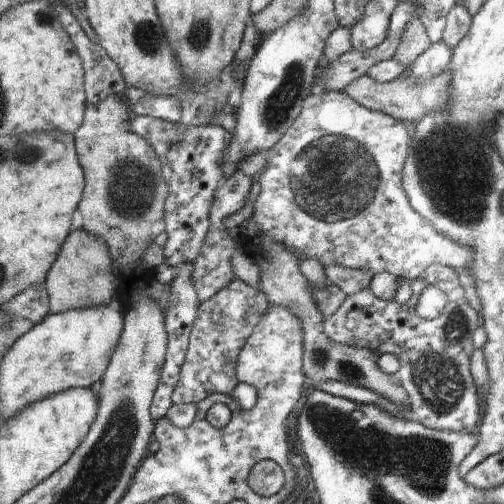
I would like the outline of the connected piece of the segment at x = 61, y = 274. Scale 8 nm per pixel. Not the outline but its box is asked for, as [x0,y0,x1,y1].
[46,228,119,313]

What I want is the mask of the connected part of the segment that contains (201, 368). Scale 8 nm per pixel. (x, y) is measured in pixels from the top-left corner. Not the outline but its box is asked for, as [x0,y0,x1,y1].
[171,276,271,405]

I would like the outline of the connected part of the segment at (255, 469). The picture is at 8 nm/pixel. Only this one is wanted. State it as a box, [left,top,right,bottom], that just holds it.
[247,459,284,496]

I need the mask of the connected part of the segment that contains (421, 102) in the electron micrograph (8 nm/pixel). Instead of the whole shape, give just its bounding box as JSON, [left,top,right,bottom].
[344,68,451,124]

